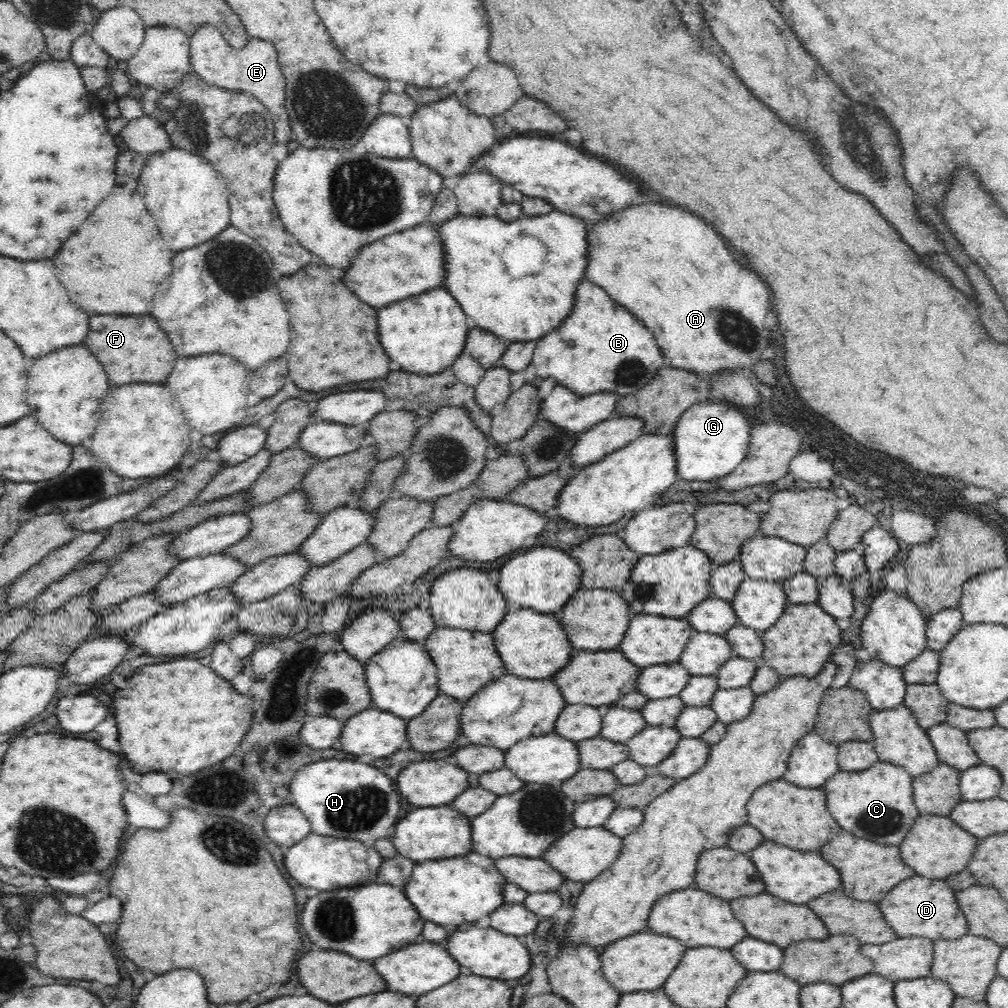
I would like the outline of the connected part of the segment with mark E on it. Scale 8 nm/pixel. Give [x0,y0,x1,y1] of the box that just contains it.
[189,25,296,144]

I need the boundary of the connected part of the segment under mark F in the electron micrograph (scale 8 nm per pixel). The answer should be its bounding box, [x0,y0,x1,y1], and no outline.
[84,316,178,386]

